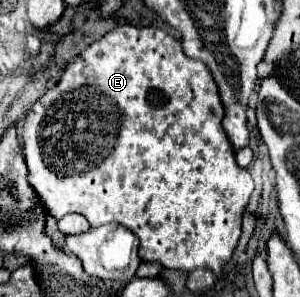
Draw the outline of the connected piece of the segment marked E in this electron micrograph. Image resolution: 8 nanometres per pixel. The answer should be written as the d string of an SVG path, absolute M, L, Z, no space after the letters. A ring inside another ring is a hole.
M130 24L116 26L112 32L92 42L82 54L78 54L62 72L56 86L52 86L42 98L38 98L28 110L28 116L22 124L22 140L24 140L24 156L28 164L28 182L38 194L42 206L50 216L60 220L68 212L78 212L86 216L92 228L98 228L108 222L116 222L132 230L140 238L140 258L144 262L158 262L168 270L192 272L196 268L210 268L220 272L222 266L230 260L240 232L242 232L242 216L248 208L250 194L254 190L254 180L246 168L240 168L234 158L232 146L228 146L228 138L222 128L224 108L216 90L216 82L212 74L206 70L204 62L188 58L182 50L182 44L166 34L160 28L136 28Z

